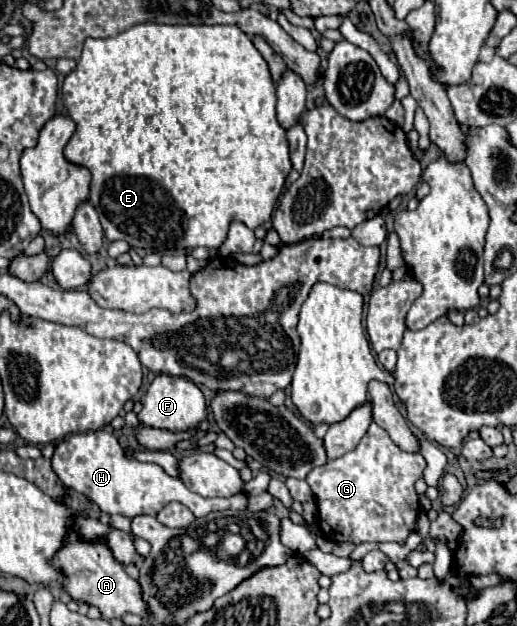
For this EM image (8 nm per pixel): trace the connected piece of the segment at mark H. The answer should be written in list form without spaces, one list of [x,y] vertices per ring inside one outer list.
[[[93,431],[93,433],[79,433],[65,437],[61,443],[55,445],[53,453],[53,471],[61,479],[67,489],[87,495],[103,513],[121,513],[125,517],[135,517],[139,513],[157,515],[169,501],[179,501],[191,509],[195,517],[205,517],[211,511],[225,511],[225,509],[245,509],[247,495],[233,495],[233,497],[215,497],[205,499],[185,487],[181,479],[167,475],[155,463],[139,463],[135,459],[127,459],[123,455],[117,437],[109,431]]]

